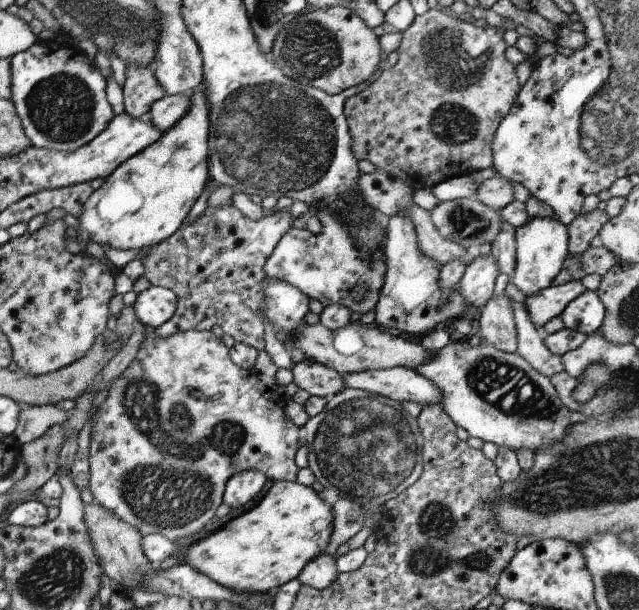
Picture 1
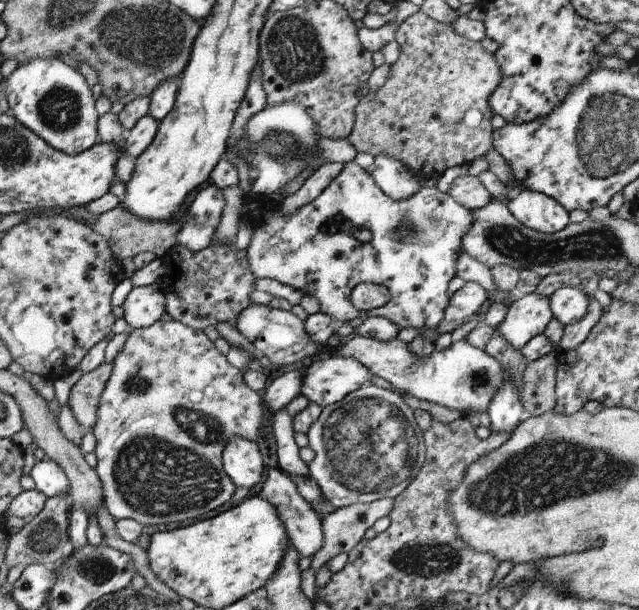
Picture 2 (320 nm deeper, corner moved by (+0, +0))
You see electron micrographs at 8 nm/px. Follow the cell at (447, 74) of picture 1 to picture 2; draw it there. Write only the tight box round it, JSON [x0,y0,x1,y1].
[348,10,502,179]

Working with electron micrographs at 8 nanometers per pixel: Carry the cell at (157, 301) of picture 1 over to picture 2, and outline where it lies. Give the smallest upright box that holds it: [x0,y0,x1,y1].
[122,284,168,329]

